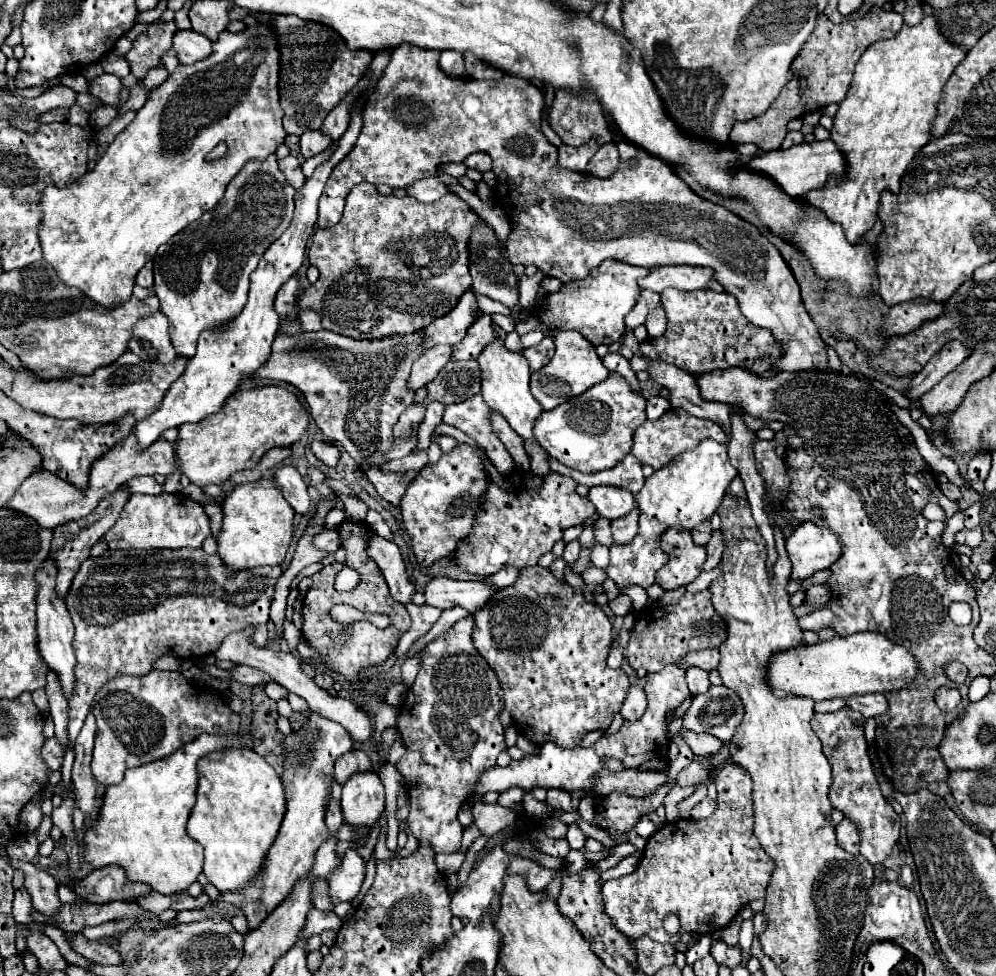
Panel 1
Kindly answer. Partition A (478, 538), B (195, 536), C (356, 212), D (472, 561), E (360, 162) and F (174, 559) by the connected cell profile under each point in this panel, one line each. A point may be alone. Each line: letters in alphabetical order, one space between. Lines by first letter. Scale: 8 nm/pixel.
A D
B
C
E
F

